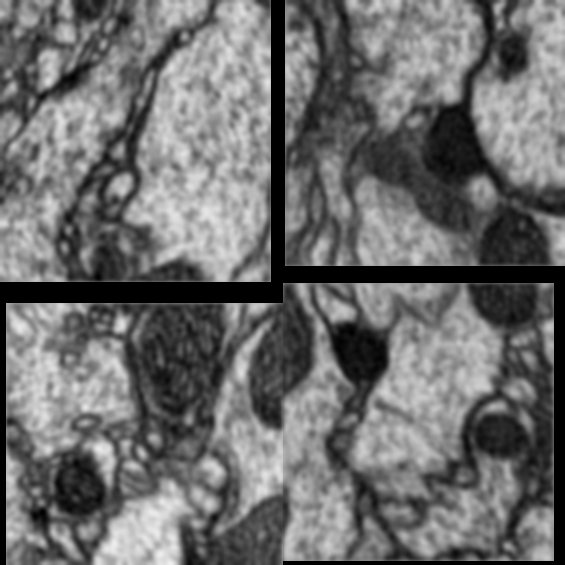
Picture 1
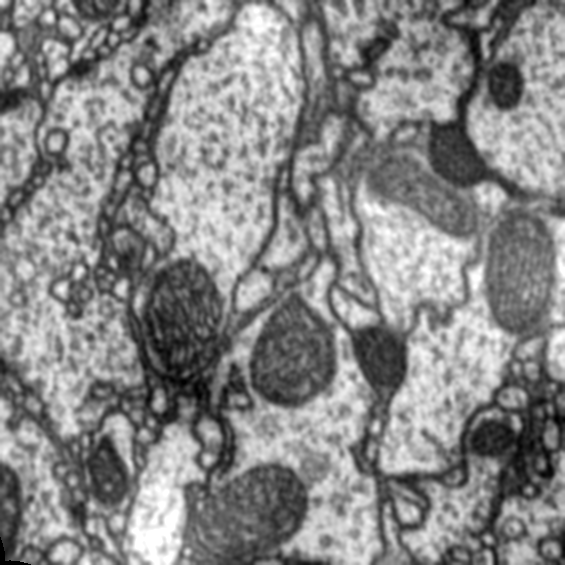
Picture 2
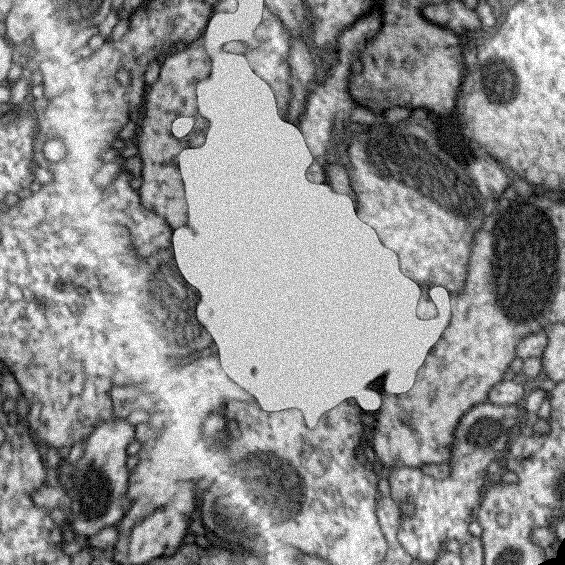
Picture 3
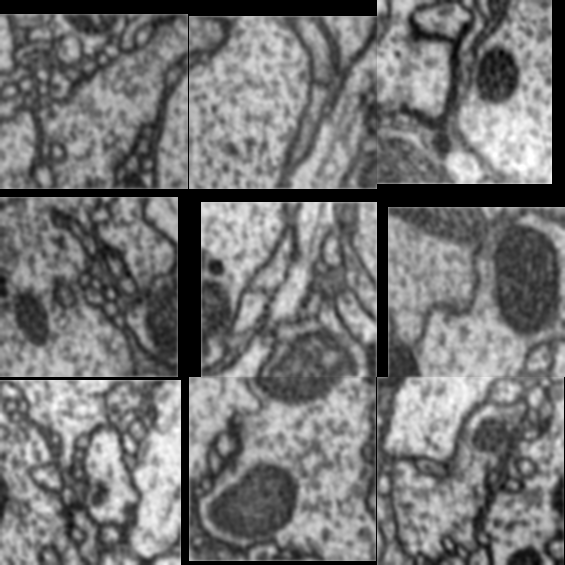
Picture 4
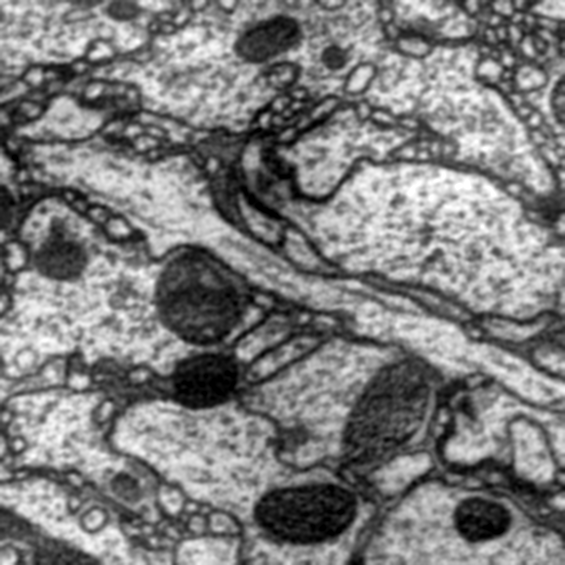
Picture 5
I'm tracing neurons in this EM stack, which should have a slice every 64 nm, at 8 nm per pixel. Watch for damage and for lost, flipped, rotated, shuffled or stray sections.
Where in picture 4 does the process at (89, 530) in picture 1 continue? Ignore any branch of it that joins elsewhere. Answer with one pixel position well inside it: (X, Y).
(111, 536)

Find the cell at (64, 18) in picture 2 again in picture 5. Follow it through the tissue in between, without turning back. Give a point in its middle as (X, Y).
(525, 78)

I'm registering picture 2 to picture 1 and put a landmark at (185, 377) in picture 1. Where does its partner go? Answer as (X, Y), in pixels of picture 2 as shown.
(183, 355)

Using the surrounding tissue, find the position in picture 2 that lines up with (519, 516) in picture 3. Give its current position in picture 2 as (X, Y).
(532, 528)

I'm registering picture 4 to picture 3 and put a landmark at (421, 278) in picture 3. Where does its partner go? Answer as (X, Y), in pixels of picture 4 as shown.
(432, 307)

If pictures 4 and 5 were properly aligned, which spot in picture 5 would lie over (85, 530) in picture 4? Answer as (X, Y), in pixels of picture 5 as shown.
(43, 87)

